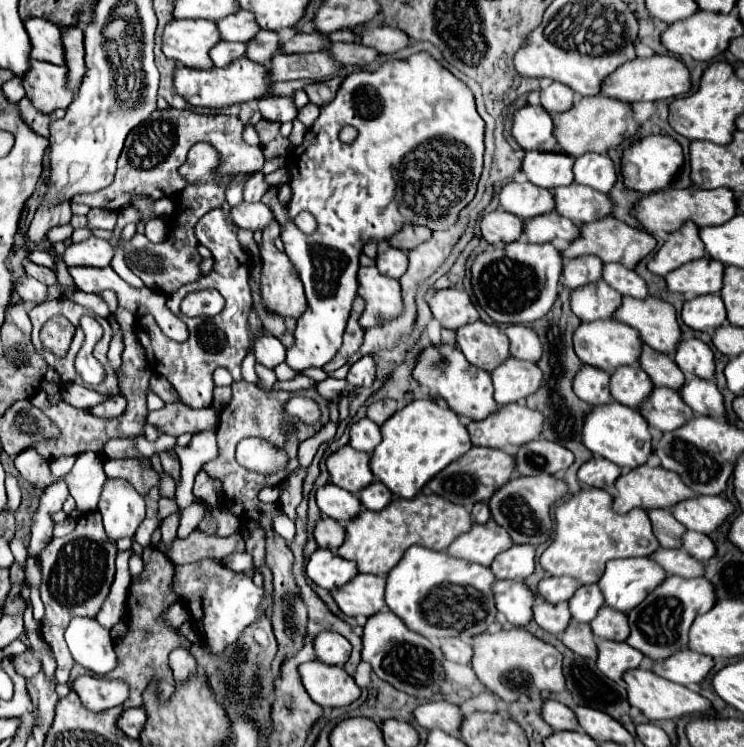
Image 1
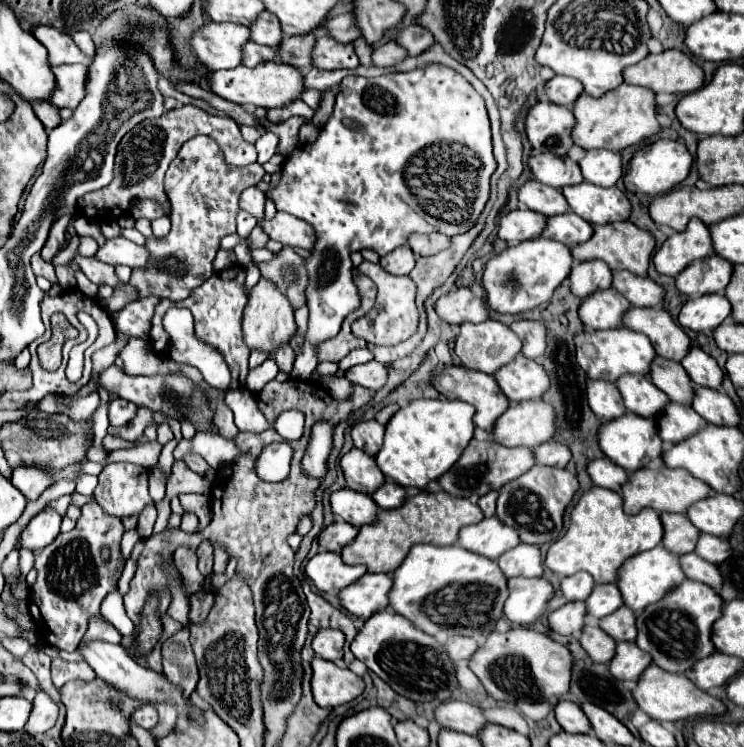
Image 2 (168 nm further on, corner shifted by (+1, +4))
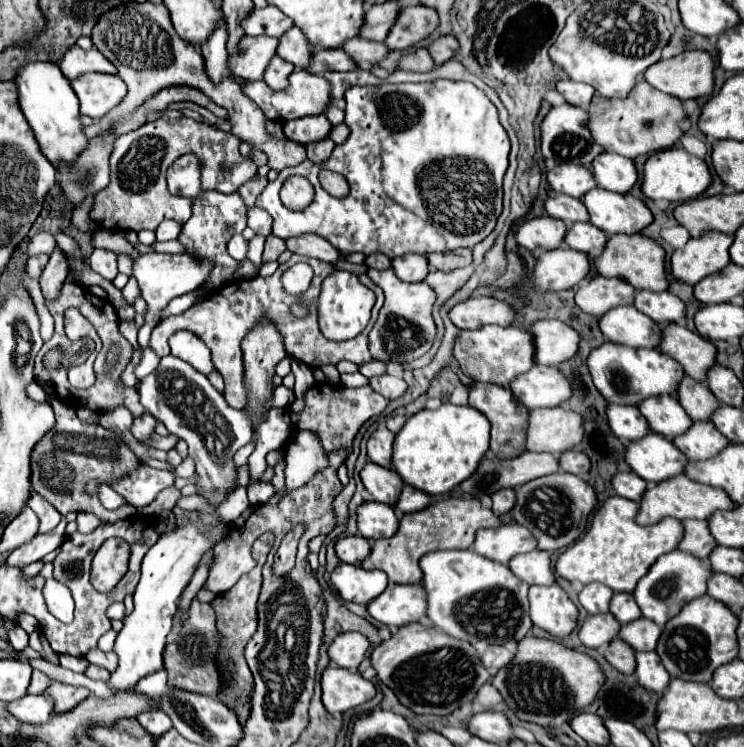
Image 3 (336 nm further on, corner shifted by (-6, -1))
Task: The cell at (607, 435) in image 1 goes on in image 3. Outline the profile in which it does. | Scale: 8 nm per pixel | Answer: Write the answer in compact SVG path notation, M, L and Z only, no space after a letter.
M655 432L631 442L625 460L635 474L653 484L683 474L687 466L687 456L683 456L671 440L665 440Z

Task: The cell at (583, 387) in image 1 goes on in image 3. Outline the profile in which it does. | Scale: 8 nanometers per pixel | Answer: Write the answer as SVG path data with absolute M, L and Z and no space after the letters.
M611 404L607 408L607 416L615 436L619 436L619 440L625 440L625 442L635 442L647 436L651 430L645 416L639 412L639 408Z

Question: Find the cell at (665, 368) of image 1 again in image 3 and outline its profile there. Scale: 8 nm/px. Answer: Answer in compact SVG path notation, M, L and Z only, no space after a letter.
M685 376L681 380L677 398L693 420L711 420L711 414L719 408L719 402L715 400L713 392L705 384L701 384L689 376Z

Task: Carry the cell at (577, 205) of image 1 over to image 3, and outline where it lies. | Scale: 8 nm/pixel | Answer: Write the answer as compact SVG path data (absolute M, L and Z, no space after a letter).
M593 188L583 196L591 214L591 224L611 234L637 234L653 222L651 210L633 194L617 194Z

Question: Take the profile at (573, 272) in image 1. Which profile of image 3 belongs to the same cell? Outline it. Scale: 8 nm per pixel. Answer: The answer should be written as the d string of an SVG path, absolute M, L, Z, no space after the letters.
M595 276L579 286L575 294L575 304L591 316L603 316L611 308L633 304L633 296L635 288L625 280Z

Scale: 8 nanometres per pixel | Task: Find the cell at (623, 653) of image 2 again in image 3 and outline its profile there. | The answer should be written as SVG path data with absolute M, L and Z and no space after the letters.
M637 652L635 654L637 658L637 668L635 668L635 674L637 674L637 680L643 688L647 690L653 690L657 694L665 692L671 676L667 674L667 670L663 668L657 652Z

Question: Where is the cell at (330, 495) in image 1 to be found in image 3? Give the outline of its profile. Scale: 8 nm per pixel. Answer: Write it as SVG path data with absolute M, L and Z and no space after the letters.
M363 502L357 508L357 526L359 534L367 540L391 538L399 528L399 520L391 506L381 502Z

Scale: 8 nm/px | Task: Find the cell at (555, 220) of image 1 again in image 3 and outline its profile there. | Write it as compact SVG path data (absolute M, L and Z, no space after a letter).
M575 222L569 226L565 244L571 250L579 250L585 254L595 252L595 256L599 256L599 252L603 252L603 248L607 244L607 234L601 232L599 228L595 228L591 222Z

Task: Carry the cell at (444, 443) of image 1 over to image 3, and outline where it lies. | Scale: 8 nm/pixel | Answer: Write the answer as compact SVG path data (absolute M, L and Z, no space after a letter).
M443 402L437 410L421 410L407 418L393 446L393 464L403 482L431 496L451 492L467 480L485 458L489 450L489 420L471 406Z

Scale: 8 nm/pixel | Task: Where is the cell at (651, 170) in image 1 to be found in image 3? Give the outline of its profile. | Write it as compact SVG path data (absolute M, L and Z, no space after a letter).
M671 148L655 152L645 162L645 180L643 180L643 194L651 200L667 200L667 202L687 202L691 198L701 196L713 184L711 170L705 160L691 156L683 148Z

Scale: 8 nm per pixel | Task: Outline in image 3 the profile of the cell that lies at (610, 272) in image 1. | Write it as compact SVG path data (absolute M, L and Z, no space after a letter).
M649 290L635 292L635 308L661 324L685 320L685 304L669 290L665 290L665 292L649 292Z

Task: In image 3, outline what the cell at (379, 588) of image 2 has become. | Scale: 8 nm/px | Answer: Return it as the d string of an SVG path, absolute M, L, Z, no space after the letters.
M389 584L387 590L367 604L373 618L389 628L401 628L427 618L427 600L421 584Z

